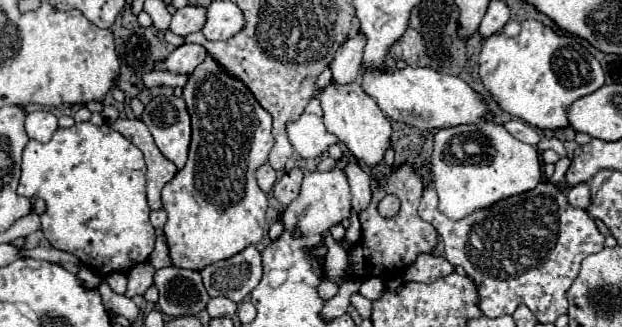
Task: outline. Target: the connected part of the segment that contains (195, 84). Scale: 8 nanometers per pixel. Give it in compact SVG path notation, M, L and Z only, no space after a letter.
M211 55L189 73L183 99L191 115L193 135L185 167L161 191L167 211L163 231L171 263L201 271L263 237L267 195L259 189L255 171L267 163L273 147L271 115L257 103L247 85L231 77Z

